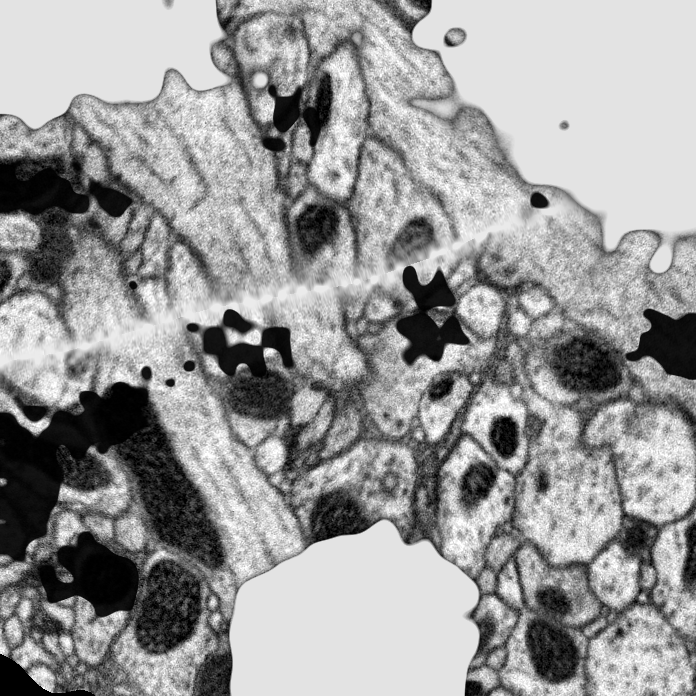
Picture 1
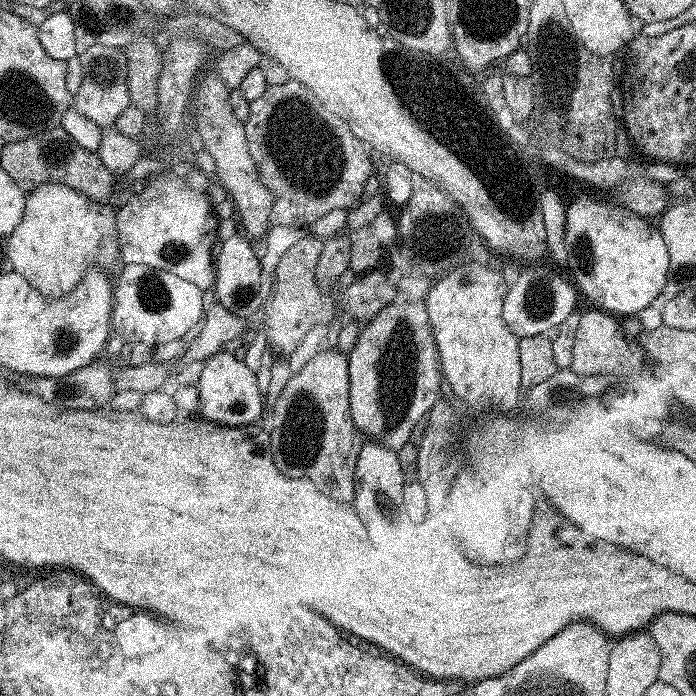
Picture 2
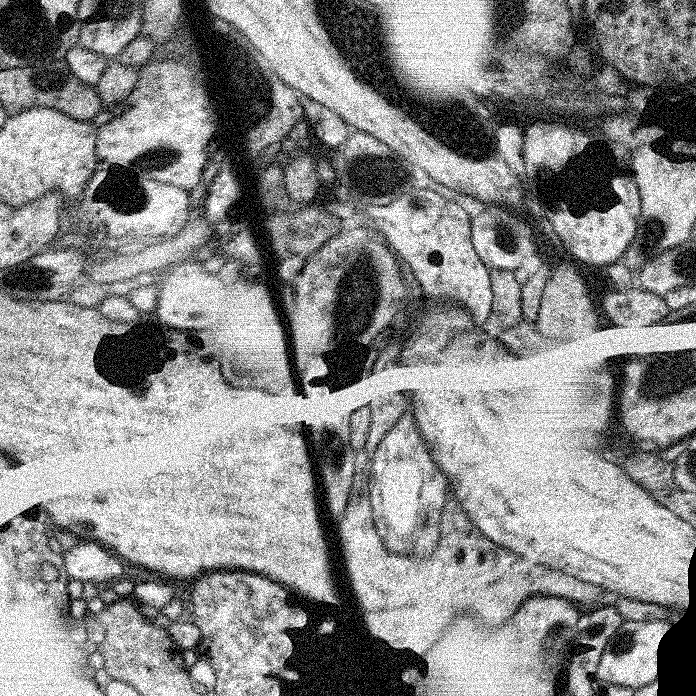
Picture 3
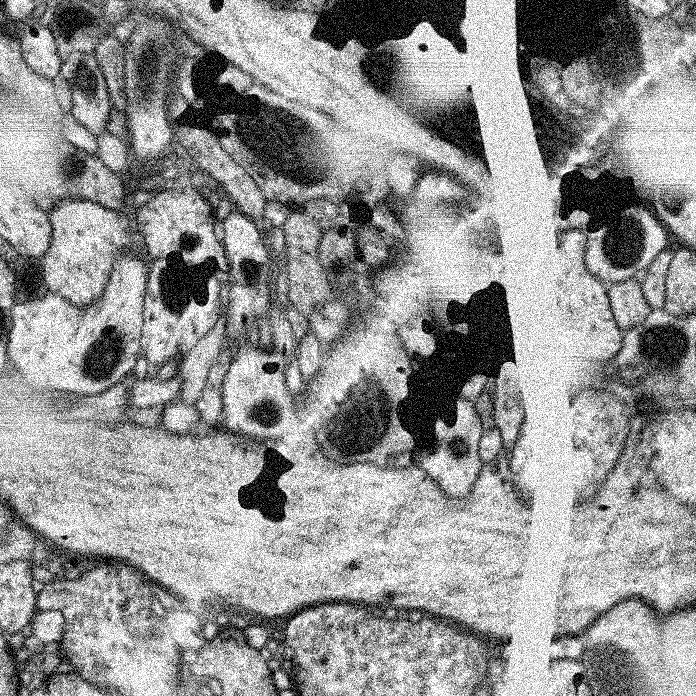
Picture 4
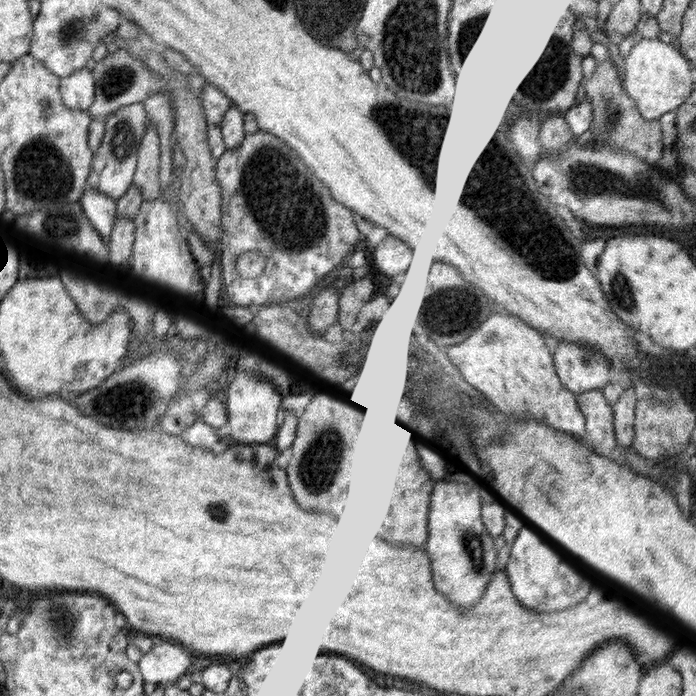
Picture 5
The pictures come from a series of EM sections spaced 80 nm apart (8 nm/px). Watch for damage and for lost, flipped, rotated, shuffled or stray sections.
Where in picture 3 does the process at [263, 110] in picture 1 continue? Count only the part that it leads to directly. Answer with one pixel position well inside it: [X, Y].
[406, 496]

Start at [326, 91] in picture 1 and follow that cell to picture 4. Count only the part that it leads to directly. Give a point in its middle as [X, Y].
[451, 443]

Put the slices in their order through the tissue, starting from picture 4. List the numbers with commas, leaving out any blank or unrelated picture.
4, 2, 3, 5, 1

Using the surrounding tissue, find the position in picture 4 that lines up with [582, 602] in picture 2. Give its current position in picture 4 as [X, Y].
[642, 569]

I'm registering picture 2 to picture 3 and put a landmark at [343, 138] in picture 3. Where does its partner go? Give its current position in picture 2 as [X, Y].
[410, 197]

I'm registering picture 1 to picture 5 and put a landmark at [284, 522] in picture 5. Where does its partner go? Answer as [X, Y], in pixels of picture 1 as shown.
[468, 213]

